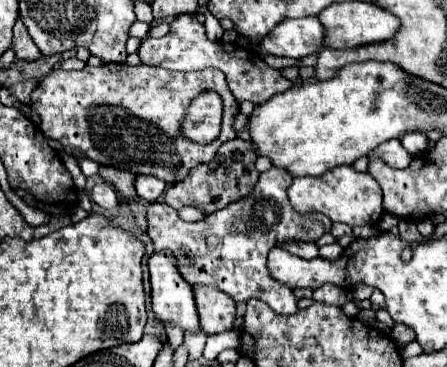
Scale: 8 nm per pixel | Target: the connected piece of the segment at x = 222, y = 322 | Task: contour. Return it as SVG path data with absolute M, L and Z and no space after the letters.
M193 286L197 314L201 330L207 334L219 334L233 328L235 302L231 296L215 290L215 286Z

